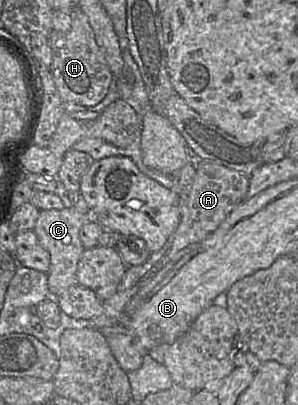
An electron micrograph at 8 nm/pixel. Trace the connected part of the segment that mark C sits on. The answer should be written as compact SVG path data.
M73 207L62 210L41 210L34 226L40 245L50 255L47 281L49 290L59 296L69 287L76 285L77 265L85 248L79 237L82 226L92 218L91 214L84 214Z

